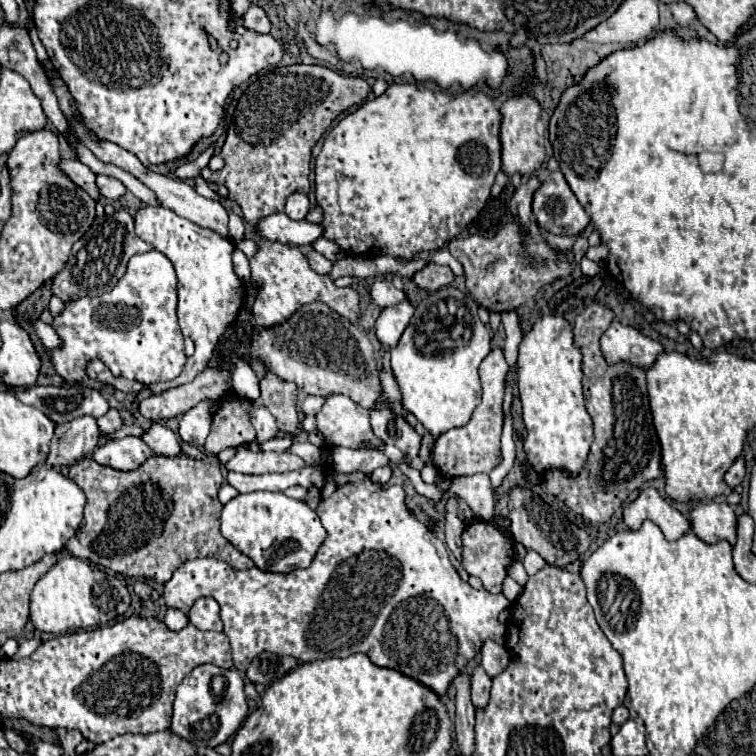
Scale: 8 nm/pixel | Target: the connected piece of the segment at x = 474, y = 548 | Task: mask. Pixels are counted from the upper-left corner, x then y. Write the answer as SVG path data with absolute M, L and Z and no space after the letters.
M485 521L467 525L467 529L463 531L461 563L469 575L475 575L483 581L483 587L489 593L501 593L501 583L507 575L507 567L511 565L511 561L513 561L513 543L503 531Z

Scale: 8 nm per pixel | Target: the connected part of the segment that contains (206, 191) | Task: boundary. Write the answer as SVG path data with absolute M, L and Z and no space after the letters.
M201 177L195 179L195 189L197 189L197 193L203 195L203 197L209 197L209 199L213 199L213 201L223 201L223 197L221 197L219 193L215 193Z

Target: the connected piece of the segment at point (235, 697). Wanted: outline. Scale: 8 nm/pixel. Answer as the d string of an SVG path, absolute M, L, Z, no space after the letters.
M211 663L199 665L177 687L171 731L195 747L217 747L241 727L247 711L243 679L235 669L221 669Z

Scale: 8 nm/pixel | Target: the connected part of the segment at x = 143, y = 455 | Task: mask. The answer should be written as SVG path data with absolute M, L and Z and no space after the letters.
M139 437L113 439L93 451L93 459L97 463L113 467L117 471L133 471L141 467L151 455L151 447Z

